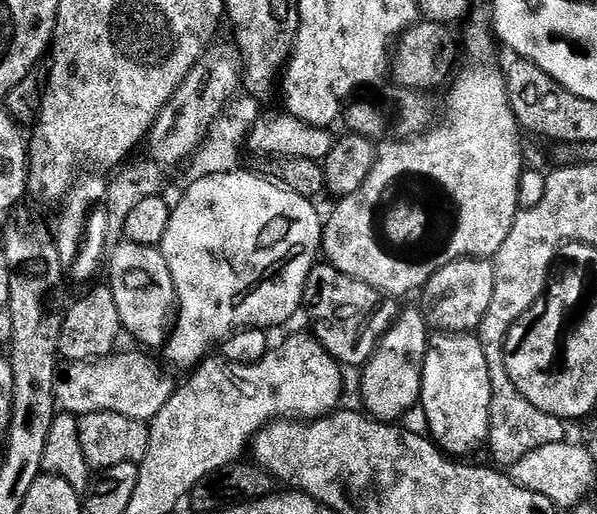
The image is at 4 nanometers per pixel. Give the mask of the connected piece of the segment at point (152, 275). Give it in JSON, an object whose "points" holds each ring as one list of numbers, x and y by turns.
{"points":[[123,240,120,245,109,251,106,262,106,270,108,266,108,285,113,292,115,298,115,308,119,314,120,325,124,332,128,332,136,339,140,340,144,345,150,348,161,349,167,341,167,322,166,318,171,315,173,306,175,305,175,288,173,286,172,275,163,252,156,246,146,246]]}

